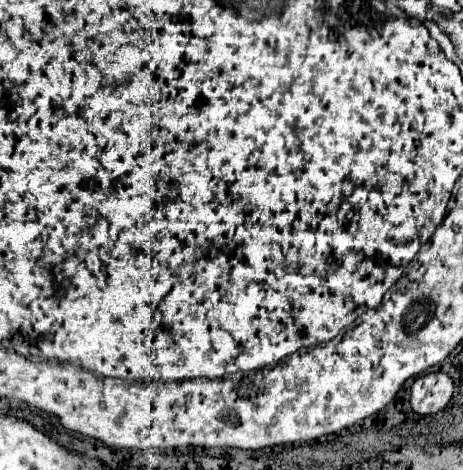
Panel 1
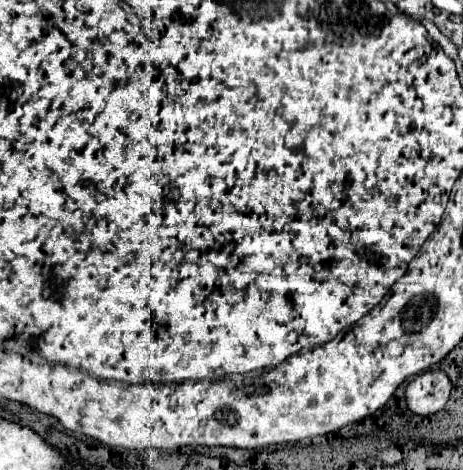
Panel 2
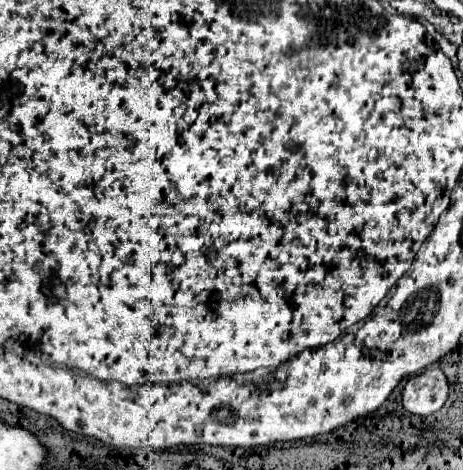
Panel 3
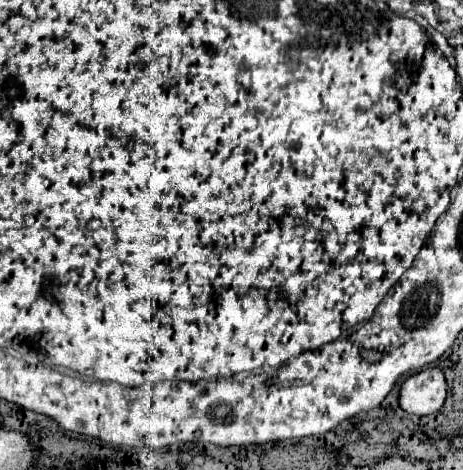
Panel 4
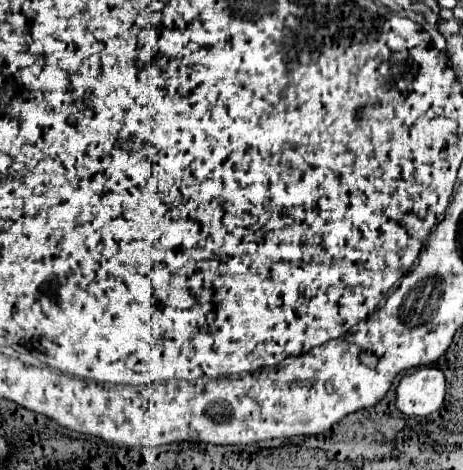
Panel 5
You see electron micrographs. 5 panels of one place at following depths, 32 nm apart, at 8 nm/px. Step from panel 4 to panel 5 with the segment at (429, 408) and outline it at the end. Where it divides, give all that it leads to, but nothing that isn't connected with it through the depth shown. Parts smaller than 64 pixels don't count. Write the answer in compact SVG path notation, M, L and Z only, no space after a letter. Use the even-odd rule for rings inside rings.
M424 366L400 378L396 408L406 416L428 416L442 408L446 380L436 366Z

